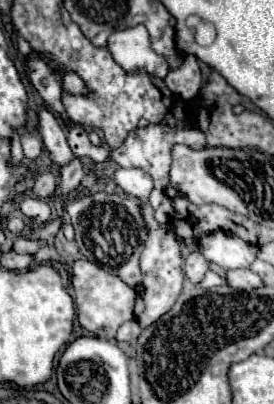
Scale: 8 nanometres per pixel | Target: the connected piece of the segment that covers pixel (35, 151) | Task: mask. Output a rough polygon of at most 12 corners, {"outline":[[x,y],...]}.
{"outline":[[22,136],[24,156],[36,160],[42,142],[36,136]]}

